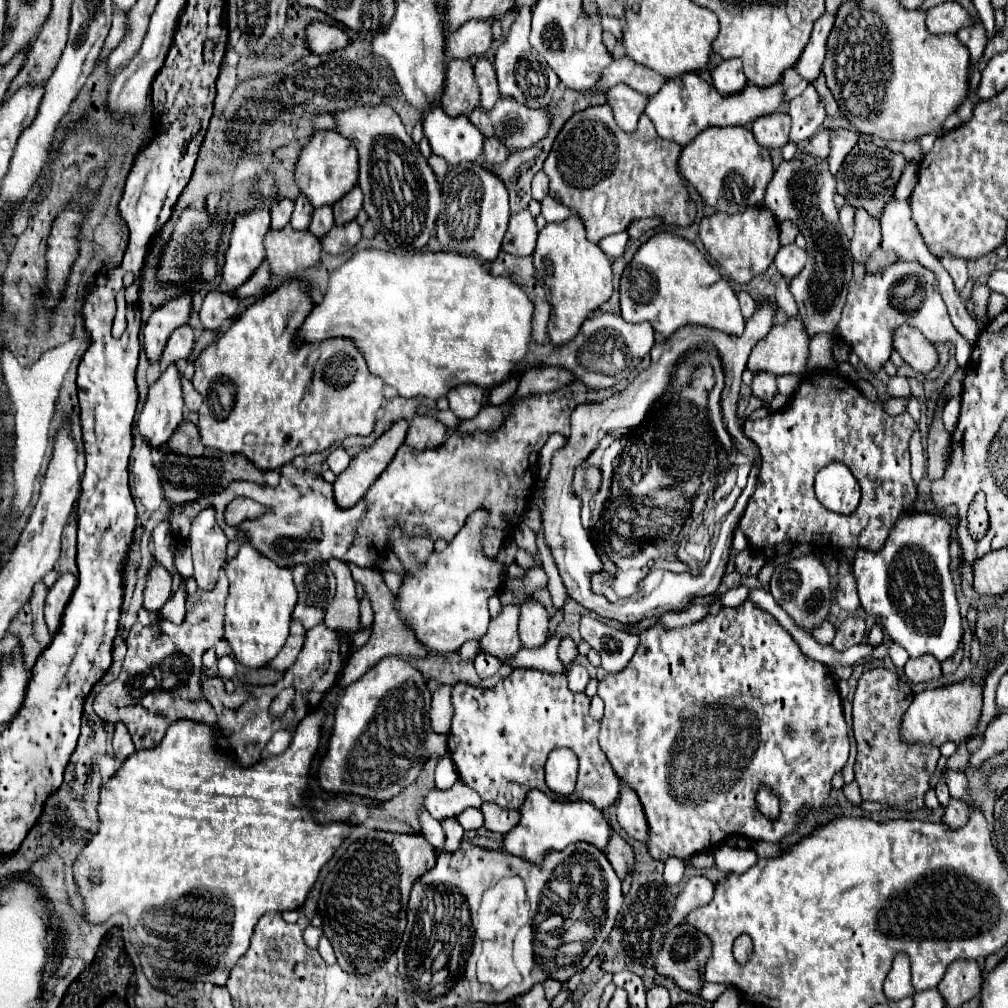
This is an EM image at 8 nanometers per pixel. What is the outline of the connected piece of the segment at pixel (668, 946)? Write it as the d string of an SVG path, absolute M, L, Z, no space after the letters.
M679 924L667 934L667 938L657 954L655 968L659 974L673 978L675 984L681 986L683 990L697 994L697 988L701 988L701 984L703 984L701 968L707 964L707 958L711 956L711 952L713 952L713 942L709 942L709 936L705 936L701 930L697 930L689 924Z

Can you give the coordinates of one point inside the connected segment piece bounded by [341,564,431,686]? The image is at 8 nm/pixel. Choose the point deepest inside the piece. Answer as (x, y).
(391, 635)

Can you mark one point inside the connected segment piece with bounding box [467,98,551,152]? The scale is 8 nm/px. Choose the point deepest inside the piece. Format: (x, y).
(517, 126)

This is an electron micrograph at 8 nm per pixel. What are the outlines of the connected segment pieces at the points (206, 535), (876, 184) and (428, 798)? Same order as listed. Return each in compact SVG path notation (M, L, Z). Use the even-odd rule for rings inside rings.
M215 508L199 512L193 520L189 548L193 552L195 580L199 588L211 590L227 560L227 536L221 526L217 526Z
M859 140L857 146L847 154L843 166L837 172L837 192L853 208L869 208L875 216L881 218L881 210L893 198L897 182L907 166L907 158L901 152L893 152L887 146Z
M461 778L453 784L453 788L449 790L431 788L421 798L421 806L425 806L435 820L441 820L447 816L459 816L465 808L471 808L471 806L479 808L481 804L483 800L477 796L477 792L473 792L473 788L469 788L467 784L461 784Z

